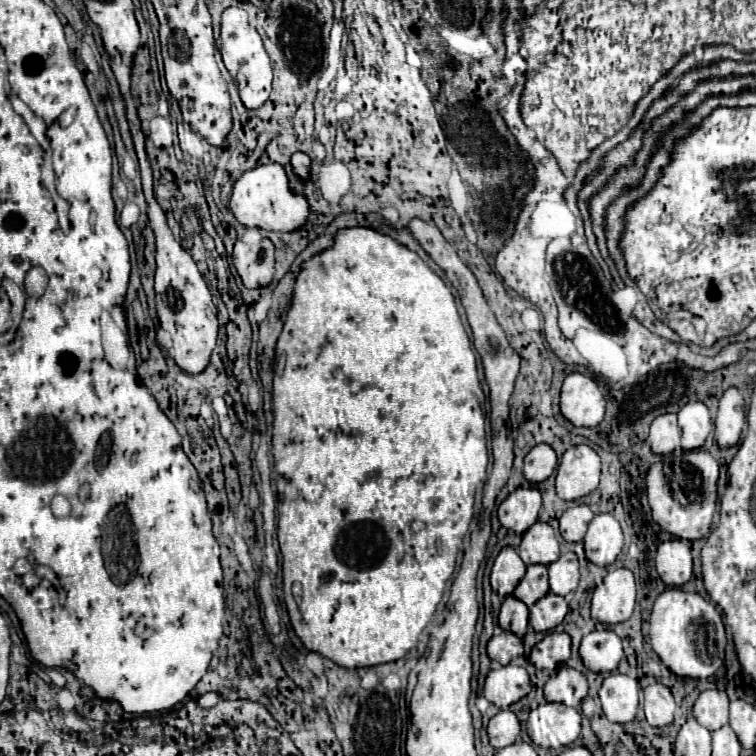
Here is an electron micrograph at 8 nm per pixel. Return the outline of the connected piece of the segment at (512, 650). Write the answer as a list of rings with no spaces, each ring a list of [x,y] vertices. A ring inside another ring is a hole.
[[[502,632],[488,640],[488,656],[498,664],[508,664],[512,658],[524,654],[522,640],[514,632]]]

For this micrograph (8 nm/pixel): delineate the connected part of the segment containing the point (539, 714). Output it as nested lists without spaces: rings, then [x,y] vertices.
[[[544,702],[530,712],[526,730],[542,748],[570,746],[580,734],[580,712],[566,704]]]

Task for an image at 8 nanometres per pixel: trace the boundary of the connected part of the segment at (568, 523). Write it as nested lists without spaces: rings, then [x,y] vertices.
[[[576,504],[576,506],[568,508],[560,518],[562,538],[566,542],[580,542],[584,538],[586,528],[588,528],[592,518],[594,518],[594,512],[584,504]]]

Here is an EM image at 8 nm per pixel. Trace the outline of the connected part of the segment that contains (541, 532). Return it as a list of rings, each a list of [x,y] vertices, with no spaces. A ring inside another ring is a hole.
[[[536,522],[522,534],[522,544],[518,546],[518,556],[526,566],[530,564],[552,564],[560,558],[558,540],[550,524]]]

